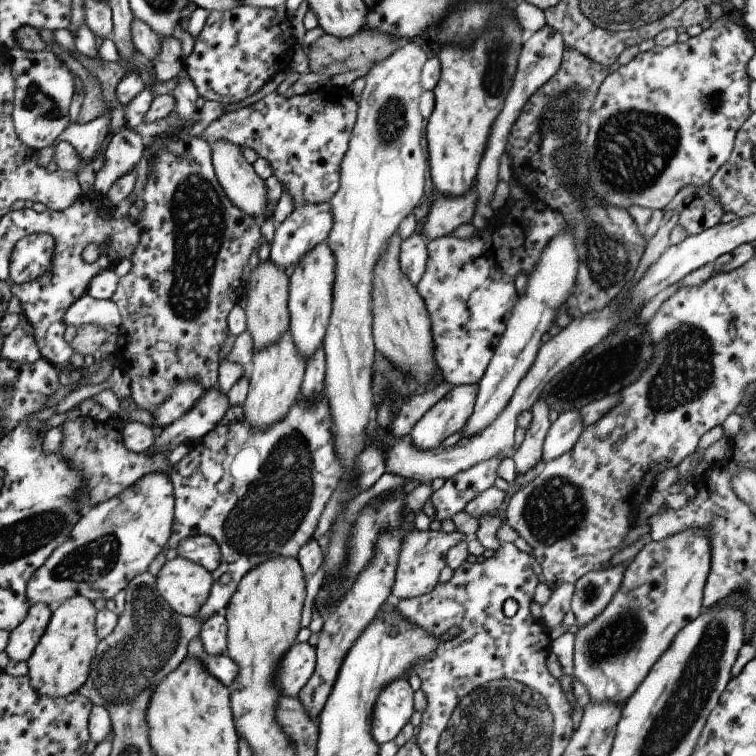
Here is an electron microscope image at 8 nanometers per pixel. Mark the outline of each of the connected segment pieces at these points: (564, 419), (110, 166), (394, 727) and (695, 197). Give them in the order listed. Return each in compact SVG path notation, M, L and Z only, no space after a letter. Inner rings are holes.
M579 410L561 411L544 436L541 456L543 462L567 452L579 438L583 427Z
M121 128L104 148L103 165L94 174L93 193L105 196L108 188L131 171L144 152L142 138L127 128Z
M397 677L387 683L376 696L370 714L370 735L380 746L401 730L414 711L413 690L407 680Z
M705 183L697 188L695 194L685 197L679 205L677 223L688 235L696 235L714 227L725 213L721 203L710 195L710 186Z

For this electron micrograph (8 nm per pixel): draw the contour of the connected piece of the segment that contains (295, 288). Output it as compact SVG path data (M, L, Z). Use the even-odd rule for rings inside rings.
M325 241L298 258L288 274L288 329L297 352L307 360L322 344L330 315L334 281L334 256Z

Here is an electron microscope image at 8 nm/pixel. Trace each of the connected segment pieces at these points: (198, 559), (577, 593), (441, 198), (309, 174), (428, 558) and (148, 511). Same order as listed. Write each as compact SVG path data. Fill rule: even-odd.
M205 535L182 538L176 546L176 554L200 564L211 572L219 566L220 552L218 544Z
M619 563L608 569L589 571L574 582L570 611L579 627L592 621L608 605L622 581L623 565Z
M475 182L461 196L456 197L444 195L433 188L430 199L421 236L425 241L452 236L457 226L472 221L478 201Z
M330 83L299 95L293 93L286 96L272 91L248 106L223 113L198 137L206 140L207 144L225 139L241 149L254 150L257 157L263 157L270 164L272 175L279 181L282 191L291 196L294 208L307 203L324 203L329 202L338 189L340 164L348 147L357 107L347 89Z
M435 530L407 531L402 538L398 552L396 571L390 594L401 599L412 599L427 594L438 582L439 572L446 565L446 552L458 541L467 540L463 533L452 531L444 533Z
M147 473L117 496L89 507L79 515L65 540L29 577L26 599L30 606L43 603L52 611L77 594L91 602L109 600L123 591L135 575L144 573L170 535L174 517L171 481L165 473Z

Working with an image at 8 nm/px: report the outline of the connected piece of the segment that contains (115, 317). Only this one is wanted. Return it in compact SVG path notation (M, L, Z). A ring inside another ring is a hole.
M81 295L64 312L64 326L78 327L83 323L96 324L109 334L117 334L120 327L118 308L109 299L94 299Z

